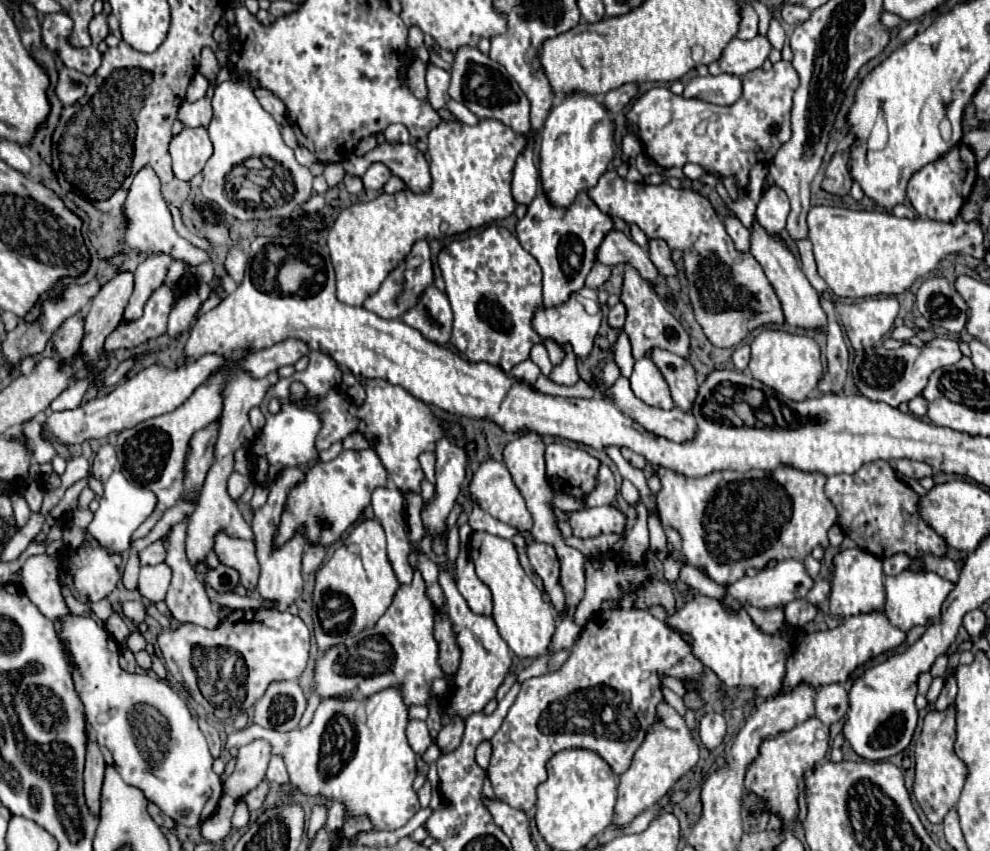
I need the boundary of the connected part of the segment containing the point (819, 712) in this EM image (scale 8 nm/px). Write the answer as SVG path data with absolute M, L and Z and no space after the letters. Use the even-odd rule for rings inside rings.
M833 683L833 685L823 685L815 693L815 715L825 723L833 725L839 719L845 717L849 709L849 699L847 691L843 685Z

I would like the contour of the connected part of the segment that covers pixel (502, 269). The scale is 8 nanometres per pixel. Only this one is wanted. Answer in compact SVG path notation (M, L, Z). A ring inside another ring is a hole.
M489 225L469 239L451 241L439 253L439 267L455 319L451 343L469 361L489 361L509 373L517 363L529 359L533 345L543 343L551 363L561 363L565 356L563 349L554 341L537 335L531 325L535 311L543 303L541 267L505 227Z

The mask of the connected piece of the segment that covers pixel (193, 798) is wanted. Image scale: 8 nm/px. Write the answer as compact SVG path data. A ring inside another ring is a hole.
M67 613L67 615L63 615L63 617L57 617L57 619L53 621L53 625L55 625L57 637L59 637L63 649L67 649L67 651L71 653L71 657L73 657L71 677L73 677L73 683L75 683L75 691L77 691L77 695L79 695L83 707L85 707L87 723L91 725L97 743L103 745L103 747L107 747L107 749L113 753L113 765L115 765L115 769L119 771L119 775L123 777L123 781L125 781L127 785L139 787L139 789L145 793L145 797L147 797L151 803L155 803L165 815L169 815L177 825L185 825L185 827L201 825L207 817L213 815L213 811L215 811L215 807L217 807L217 803L219 803L219 797L221 797L221 779L219 779L219 775L215 775L213 769L211 769L211 765L213 765L213 757L211 757L211 753L209 753L209 749L207 749L207 741L205 741L203 733L199 731L197 721L191 717L191 713L189 713L185 701L183 701L183 699L181 699L181 697L169 687L167 681L155 677L153 673L127 673L127 671L123 671L123 669L119 667L119 653L121 653L119 643L109 635L109 631L105 629L105 625L99 623L97 619L93 619L91 615L83 615L83 617L79 617L79 615Z

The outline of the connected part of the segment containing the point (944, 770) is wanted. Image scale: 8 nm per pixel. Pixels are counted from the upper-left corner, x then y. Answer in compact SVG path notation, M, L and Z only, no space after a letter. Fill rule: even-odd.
M949 705L945 711L929 711L923 721L921 737L915 745L915 759L917 759L917 773L915 773L915 787L913 793L917 803L921 805L923 813L931 823L941 823L945 813L955 807L959 801L959 793L965 785L967 767L955 755L955 705Z

